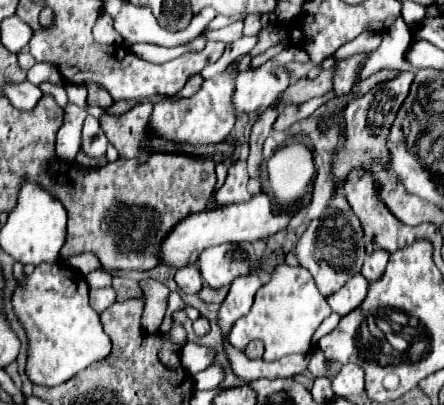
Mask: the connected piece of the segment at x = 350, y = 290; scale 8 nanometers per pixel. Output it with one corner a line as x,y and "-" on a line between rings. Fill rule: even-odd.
357,273
357,277
351,277
337,293
327,297
331,309
337,311
339,315
347,315
349,311
353,311
363,303
367,295
367,285
369,285
367,279
361,273

